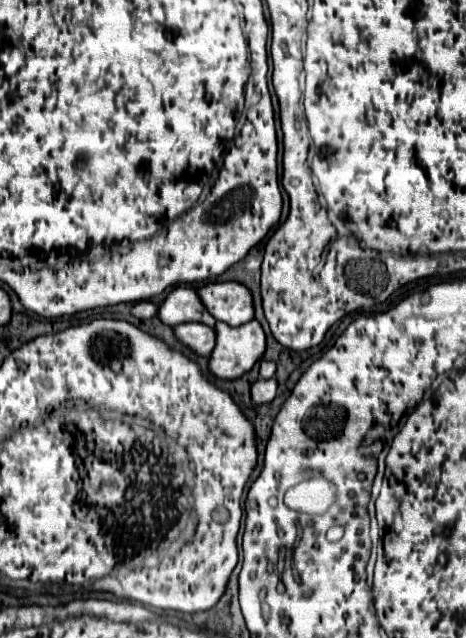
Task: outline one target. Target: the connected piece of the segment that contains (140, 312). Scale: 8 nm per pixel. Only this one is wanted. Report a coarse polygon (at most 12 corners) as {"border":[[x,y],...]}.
{"border":[[146,300],[132,308],[140,320],[158,314],[158,304]]}

